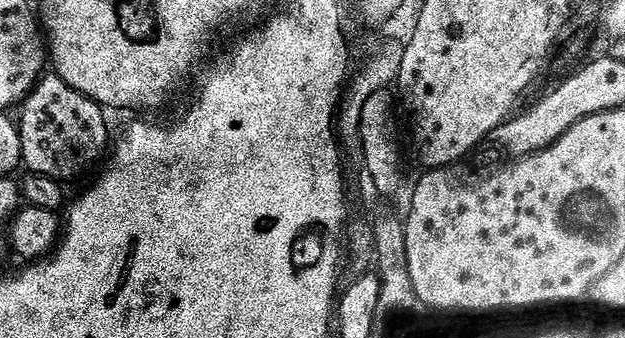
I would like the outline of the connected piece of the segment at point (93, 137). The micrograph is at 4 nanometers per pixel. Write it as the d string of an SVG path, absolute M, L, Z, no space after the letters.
M53 72L45 73L40 78L29 92L27 99L23 101L19 112L23 167L28 168L29 173L61 182L76 180L79 176L86 175L104 155L104 159L109 155L110 140L108 144L108 120L104 117L107 116L105 109L92 99L78 93L73 87L66 85L66 82Z

